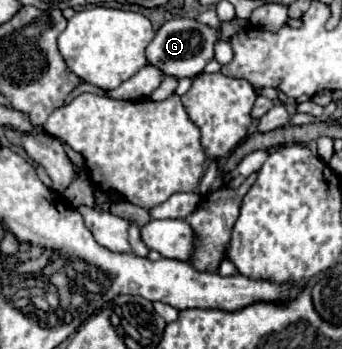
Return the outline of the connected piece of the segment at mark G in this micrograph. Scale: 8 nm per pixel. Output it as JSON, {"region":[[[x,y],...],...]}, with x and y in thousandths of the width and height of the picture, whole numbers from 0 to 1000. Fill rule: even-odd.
{"region":[[[520,49],[503,60],[485,60],[450,100],[444,123],[427,135],[427,169],[439,186],[462,192],[480,221],[509,221],[515,232],[538,221],[567,221],[591,209],[602,181],[626,163],[626,117],[637,112],[637,95],[614,83],[608,72],[579,66],[573,54]]]}

